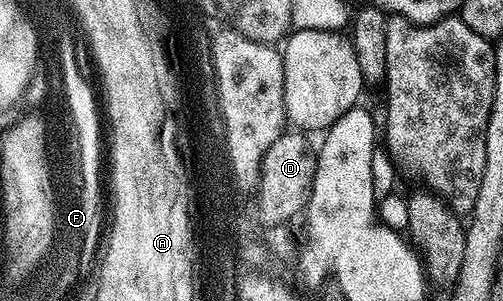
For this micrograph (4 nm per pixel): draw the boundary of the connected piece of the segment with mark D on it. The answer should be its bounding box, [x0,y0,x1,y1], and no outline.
[262,131,317,227]

